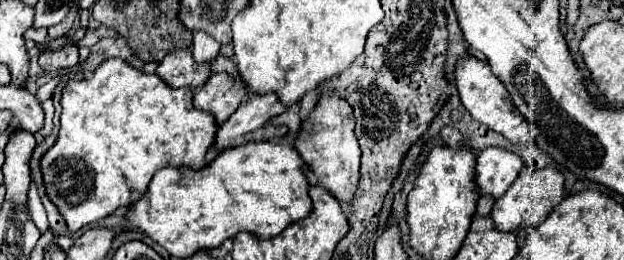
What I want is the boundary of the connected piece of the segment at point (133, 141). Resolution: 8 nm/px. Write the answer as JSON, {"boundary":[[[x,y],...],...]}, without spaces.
{"boundary":[[[109,59],[93,73],[91,79],[69,81],[61,97],[61,131],[57,143],[43,155],[41,171],[49,199],[65,217],[69,231],[105,219],[119,207],[139,199],[153,173],[163,167],[205,167],[207,151],[215,143],[217,121],[213,113],[193,107],[193,91],[189,87],[173,89],[157,75],[145,75],[123,59]]]}

